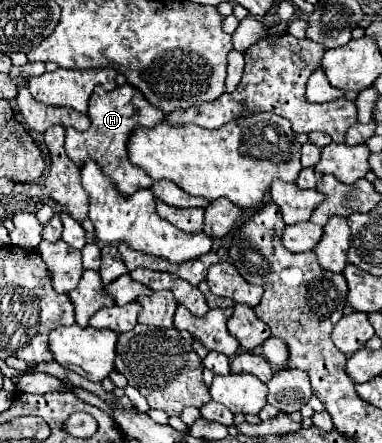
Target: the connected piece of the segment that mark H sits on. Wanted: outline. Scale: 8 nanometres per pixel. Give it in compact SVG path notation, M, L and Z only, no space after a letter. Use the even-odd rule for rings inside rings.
M126 83L116 87L114 91L104 91L102 85L98 85L90 97L88 117L92 119L92 125L88 131L74 131L72 127L66 129L66 153L70 159L80 167L86 157L94 159L106 175L114 181L118 191L122 195L132 195L140 187L152 187L150 175L146 175L140 167L134 167L128 161L128 139L136 127L154 127L164 119L164 113L154 107L134 85Z

